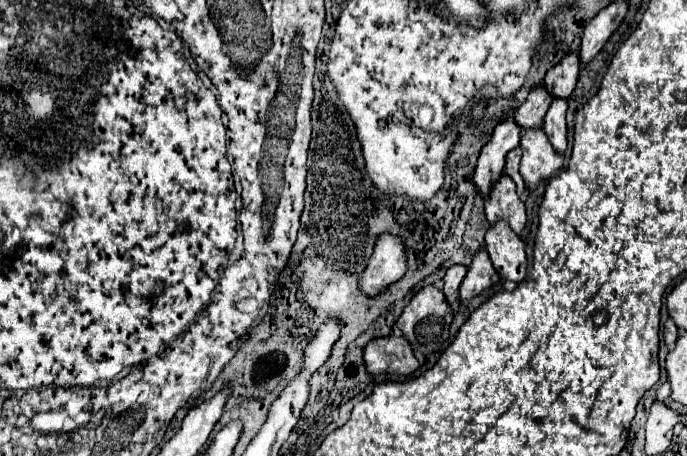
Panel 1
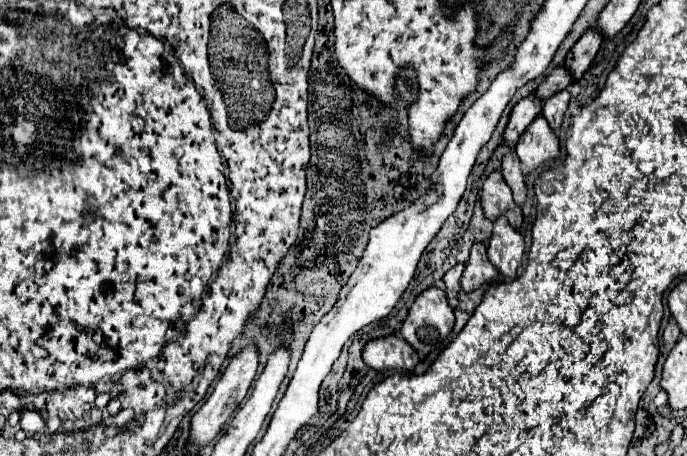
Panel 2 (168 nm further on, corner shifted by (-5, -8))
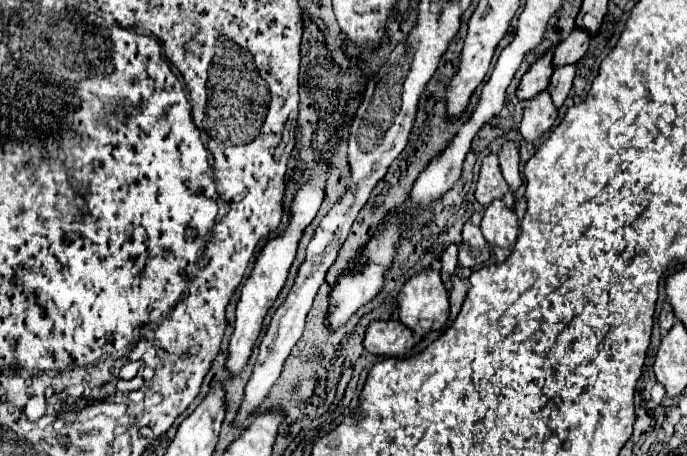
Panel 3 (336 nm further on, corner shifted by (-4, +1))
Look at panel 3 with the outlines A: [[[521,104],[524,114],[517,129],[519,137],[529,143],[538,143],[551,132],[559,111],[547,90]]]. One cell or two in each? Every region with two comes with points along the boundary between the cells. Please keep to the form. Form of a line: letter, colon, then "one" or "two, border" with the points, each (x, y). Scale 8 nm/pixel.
A: one

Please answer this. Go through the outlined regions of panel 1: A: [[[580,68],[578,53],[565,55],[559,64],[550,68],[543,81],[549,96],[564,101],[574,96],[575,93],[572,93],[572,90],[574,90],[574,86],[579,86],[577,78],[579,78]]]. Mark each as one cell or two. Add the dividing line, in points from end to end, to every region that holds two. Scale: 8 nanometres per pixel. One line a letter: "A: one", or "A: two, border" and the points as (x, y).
A: one

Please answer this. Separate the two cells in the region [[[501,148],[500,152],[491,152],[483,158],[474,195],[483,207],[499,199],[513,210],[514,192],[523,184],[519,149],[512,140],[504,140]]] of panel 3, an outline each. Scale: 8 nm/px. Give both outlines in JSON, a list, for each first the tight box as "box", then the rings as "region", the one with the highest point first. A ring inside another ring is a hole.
[{"box":[496,141,523,192],"region":[[[505,141],[500,152],[496,153],[499,158],[499,166],[506,183],[512,192],[517,191],[523,183],[520,169],[519,149],[513,141]]]},{"box":[474,152,515,210],"region":[[[491,152],[484,157],[481,165],[474,192],[477,203],[488,207],[492,201],[499,199],[513,210],[515,208],[515,193],[511,191],[501,173],[496,152]]]}]

